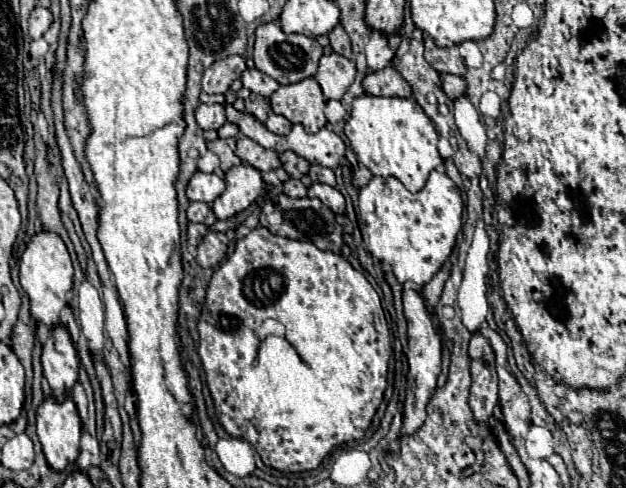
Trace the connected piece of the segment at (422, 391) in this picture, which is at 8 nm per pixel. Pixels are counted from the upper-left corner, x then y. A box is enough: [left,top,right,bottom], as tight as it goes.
[403,289,441,435]

